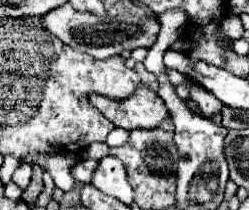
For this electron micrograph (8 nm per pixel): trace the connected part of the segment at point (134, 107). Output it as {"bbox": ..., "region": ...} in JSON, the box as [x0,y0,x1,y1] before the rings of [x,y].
{"bbox":[92,85,170,129],"region":[[[146,85],[140,93],[128,97],[128,101],[108,101],[106,97],[92,95],[92,105],[100,109],[116,127],[124,129],[156,129],[160,123],[170,119],[164,101],[152,93]]]}

